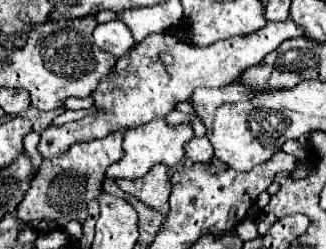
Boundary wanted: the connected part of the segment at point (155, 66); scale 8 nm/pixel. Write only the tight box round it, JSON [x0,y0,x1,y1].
[38,21,302,159]

